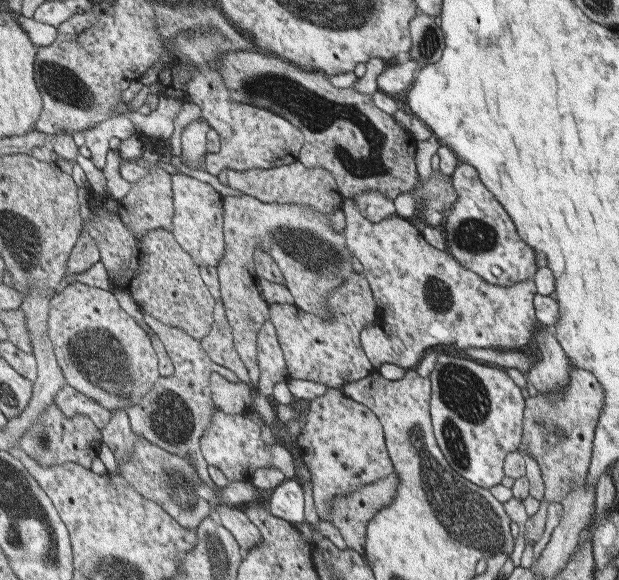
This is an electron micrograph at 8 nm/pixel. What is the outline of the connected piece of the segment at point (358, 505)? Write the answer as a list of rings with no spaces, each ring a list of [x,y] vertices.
[[[394,470],[389,476],[384,477],[373,484],[364,485],[358,491],[347,495],[337,495],[332,499],[331,523],[342,533],[348,548],[356,550],[361,556],[365,555],[366,527],[368,521],[386,505],[389,505],[396,496],[398,477]]]

